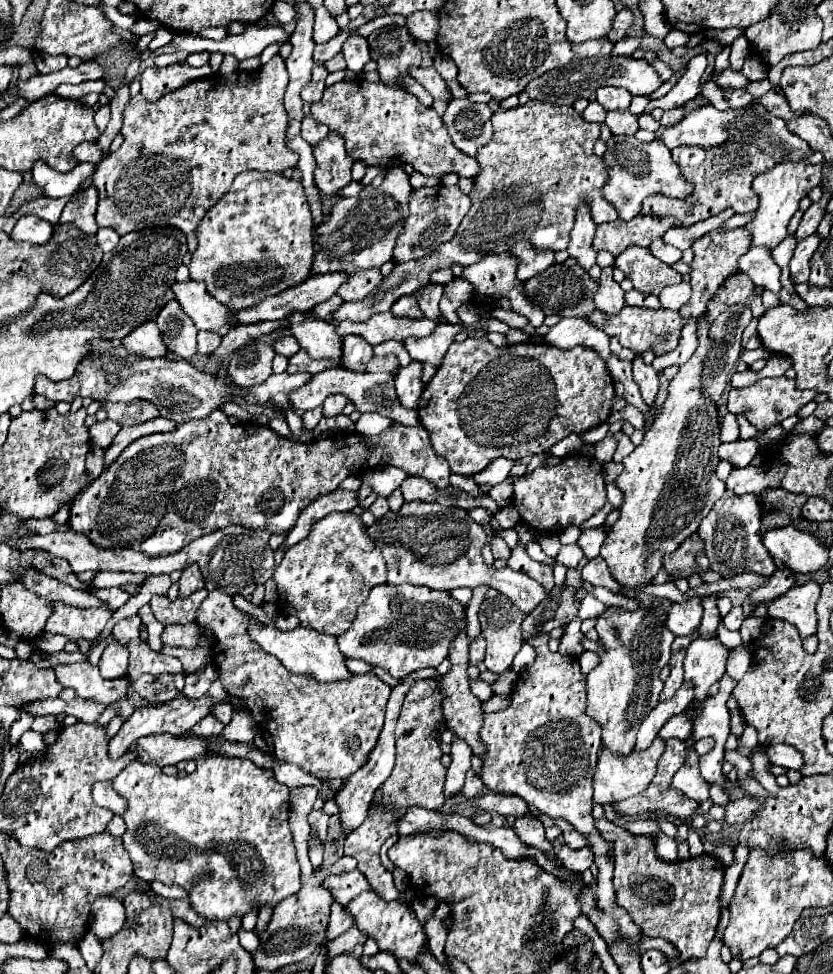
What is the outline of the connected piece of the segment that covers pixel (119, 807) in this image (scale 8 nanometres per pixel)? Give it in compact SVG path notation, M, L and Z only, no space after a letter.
M112 781L94 783L94 787L92 787L92 799L94 799L96 805L106 807L106 809L114 811L116 815L122 815L124 809L126 809L126 801L114 791Z

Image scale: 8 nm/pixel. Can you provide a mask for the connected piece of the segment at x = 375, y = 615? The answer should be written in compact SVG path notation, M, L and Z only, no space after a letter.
M376 585L366 603L360 605L356 619L352 621L350 629L342 635L338 635L338 647L346 657L362 659L370 665L378 665L386 669L392 677L406 677L412 671L424 669L424 667L438 667L448 657L448 647L458 635L458 631L466 625L464 621L464 607L450 597L448 591L434 591L426 587L414 587L414 585Z

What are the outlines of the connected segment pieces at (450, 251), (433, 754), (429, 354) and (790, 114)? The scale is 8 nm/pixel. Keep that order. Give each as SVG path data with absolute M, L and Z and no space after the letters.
M532 99L526 105L518 105L516 109L500 107L492 115L492 127L494 127L492 139L486 145L482 145L482 149L478 149L476 153L482 171L478 173L474 189L470 193L472 207L464 217L464 221L460 223L454 239L448 241L446 245L440 245L428 257L422 257L418 261L408 261L406 265L394 265L392 273L382 279L382 283L370 293L370 297L366 297L364 301L344 303L334 315L334 323L340 323L344 319L366 321L374 313L388 311L394 305L394 301L398 301L398 297L414 295L422 285L430 281L430 271L440 267L452 267L456 263L464 267L472 265L486 253L504 253L512 249L512 245L522 239L530 239L536 249L562 251L570 241L570 231L574 227L574 217L580 203L586 203L590 207L592 221L598 225L618 219L614 205L610 205L602 197L602 187L608 181L608 165L602 157L594 155L594 143L600 137L600 125L584 121L582 115L574 111L574 107L570 105L550 105Z
M422 679L410 687L410 691L404 699L404 707L400 711L398 723L396 723L396 767L394 767L392 775L386 779L386 783L382 785L384 797L382 797L380 805L370 809L368 819L358 829L354 829L344 841L344 853L358 861L358 871L370 881L372 891L384 901L404 899L406 903L412 903L414 895L410 889L399 891L394 887L392 873L388 869L384 869L384 865L380 863L380 855L378 855L380 845L398 831L396 819L408 807L418 805L424 809L438 809L444 803L446 769L440 763L440 757L442 757L440 743L432 735L436 723L444 721L440 705L442 705L442 693L438 691L438 681Z
M438 325L429 336L406 339L404 346L414 361L432 363L434 367L438 367L442 363L442 357L446 355L446 349L454 341L454 335L466 329L466 325Z
M768 91L762 99L758 99L758 103L760 103L760 105L764 105L770 113L774 113L774 115L782 117L786 123L788 123L788 121L792 121L794 117L804 115L804 113L794 113L794 111L790 109L790 105L788 105L786 97L784 97L784 95L780 95L780 93L776 93L776 91Z

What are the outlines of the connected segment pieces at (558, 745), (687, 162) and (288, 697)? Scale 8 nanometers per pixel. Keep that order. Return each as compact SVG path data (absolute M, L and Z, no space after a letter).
M552 651L544 657L536 655L534 665L518 675L512 705L506 711L484 715L480 741L486 745L486 755L482 757L480 779L490 791L518 795L532 809L550 819L564 817L586 835L600 869L596 885L598 907L618 921L620 935L638 951L640 929L626 909L616 905L612 885L614 863L610 863L606 851L608 839L598 833L592 817L592 775L602 741L600 731L598 723L586 717L586 675L580 673L578 659Z
M728 141L728 145L718 145L716 149L698 149L698 147L684 145L674 149L672 155L678 167L682 169L682 175L694 185L694 193L684 201L668 199L664 195L646 197L642 213L656 215L656 217L674 215L682 227L688 227L702 219L718 215L724 209L732 209L736 214L755 211L759 205L759 198L752 189L752 182L757 173L775 165L772 157L757 147L735 141Z
M214 589L214 591L210 591L208 593L208 597L206 597L206 601L200 605L200 609L198 609L198 613L196 613L196 621L200 623L200 625L204 625L204 627L208 627L208 629L212 629L214 631L214 637L216 637L216 645L212 646L212 660L220 660L215 661L215 664L222 669L222 677L220 677L220 681L222 681L222 685L224 685L224 689L230 693L230 695L238 695L238 697L242 697L244 701L246 701L246 709L250 711L250 715L254 717L254 721L258 723L258 725L262 725L262 721L264 721L264 729L266 731L270 731L272 733L272 737L274 737L274 753L276 753L276 757L280 759L280 761L288 761L288 763L294 763L294 765L298 765L298 767L302 767L302 769L306 769L306 771L310 771L310 773L314 773L316 777L322 777L322 779L348 779L352 773L356 773L360 767L364 767L366 763L368 763L368 759L370 759L370 753L372 753L372 749L376 747L376 741L378 741L378 735L380 735L380 731L382 731L382 723L384 723L384 709L386 709L386 703L388 703L388 697L390 697L390 687L384 683L384 681L380 681L376 675L372 675L372 673L368 673L368 675L352 675L350 677L350 681L330 681L330 683L320 683L320 681L314 681L314 677L302 677L302 675L296 675L296 673L290 673L276 657L272 657L272 655L268 655L258 643L254 643L252 639L250 639L250 635L248 635L248 625L254 621L254 623L258 623L252 615L248 615L248 613L242 613L242 611L238 611L234 605L232 605L232 597L230 595L226 595L224 591L220 591L220 589Z

